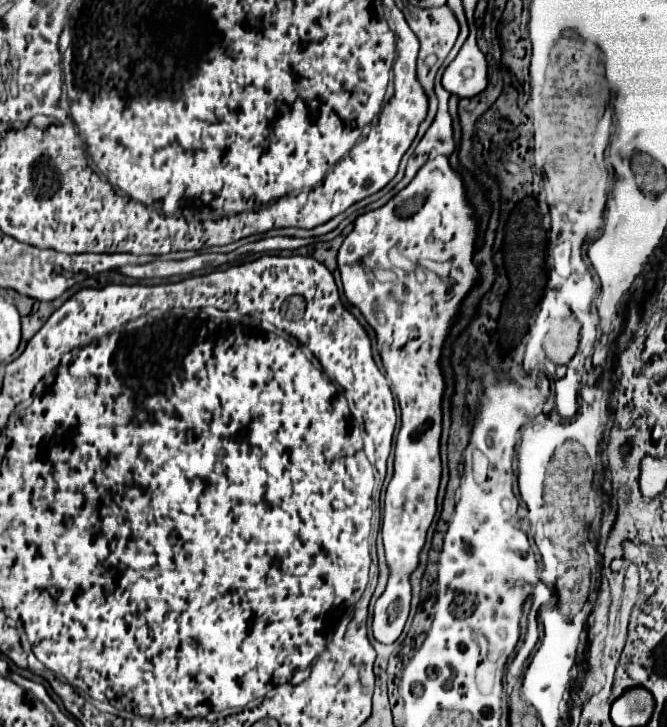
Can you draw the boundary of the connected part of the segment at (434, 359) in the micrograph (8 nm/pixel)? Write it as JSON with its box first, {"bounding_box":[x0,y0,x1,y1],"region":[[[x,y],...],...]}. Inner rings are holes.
{"bounding_box":[338,156,478,644],"region":[[[438,156],[436,160],[426,162],[412,182],[390,198],[388,204],[358,216],[354,230],[344,238],[338,252],[338,268],[346,298],[360,308],[366,322],[374,328],[378,346],[384,342],[390,344],[390,350],[380,352],[380,356],[402,410],[402,428],[394,452],[394,476],[386,490],[382,518],[382,538],[390,576],[386,590],[376,600],[372,624],[374,638],[382,644],[396,642],[404,630],[410,612],[410,574],[418,566],[418,556],[436,512],[442,476],[440,404],[444,392],[438,360],[460,302],[478,278],[476,266],[472,264],[474,238],[476,220],[466,202],[462,178],[450,170],[446,156]],[[402,257],[415,262],[415,266],[419,266],[418,261],[422,258],[434,262],[450,260],[452,272],[448,278],[450,282],[454,280],[454,284],[444,282],[436,272],[426,272],[426,280],[418,282],[414,274],[397,268],[403,264]],[[410,340],[416,340],[414,352],[404,354],[402,348]]]}

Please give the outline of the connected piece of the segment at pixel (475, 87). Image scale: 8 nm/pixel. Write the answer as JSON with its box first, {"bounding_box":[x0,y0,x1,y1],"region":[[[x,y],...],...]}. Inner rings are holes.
{"bounding_box":[442,28,488,98],"region":[[[472,28],[458,56],[444,70],[442,86],[458,98],[472,98],[486,88],[488,84],[486,70],[488,70],[488,64],[476,44],[476,34]]]}

